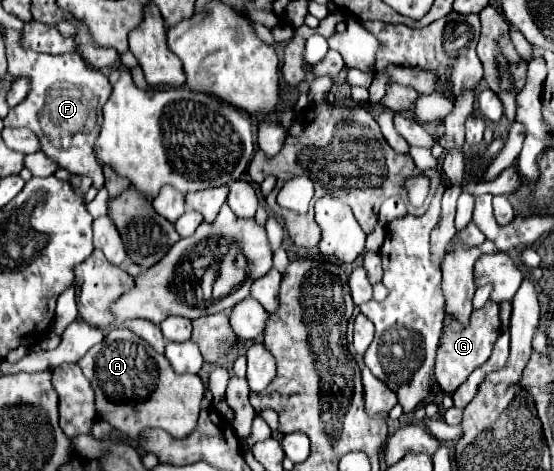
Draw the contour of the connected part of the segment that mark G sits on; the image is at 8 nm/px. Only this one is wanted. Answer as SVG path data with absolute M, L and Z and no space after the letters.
M491 300L483 308L473 310L467 326L459 326L459 322L455 322L453 318L447 320L447 330L441 336L439 350L437 350L437 364L435 364L435 382L445 394L453 394L475 368L487 362L495 346L495 340L499 336L499 328L501 328L499 304Z

